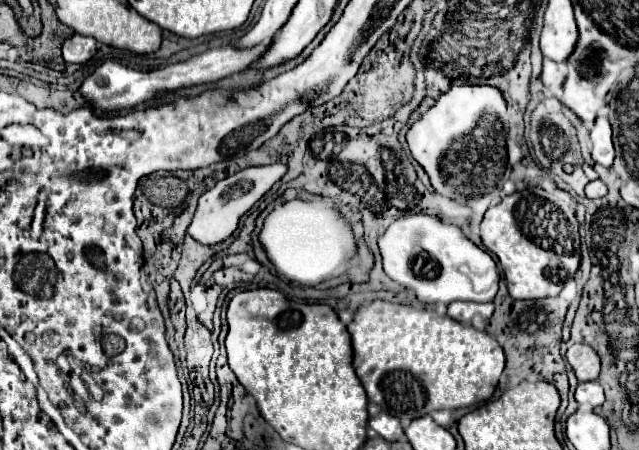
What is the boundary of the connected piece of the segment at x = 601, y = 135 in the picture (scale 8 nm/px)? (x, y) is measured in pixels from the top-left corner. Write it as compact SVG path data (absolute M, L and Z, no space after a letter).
M600 115L590 131L592 139L592 159L604 167L612 165L614 147L612 147L612 127L608 115Z

